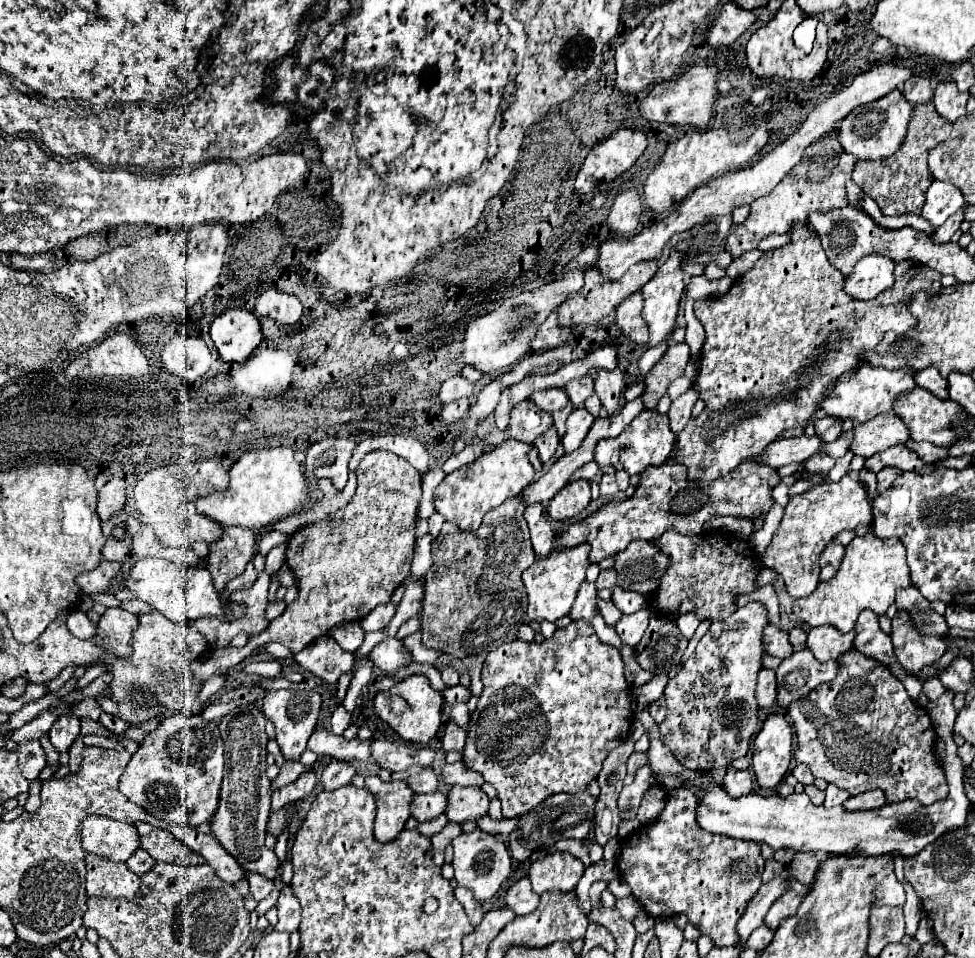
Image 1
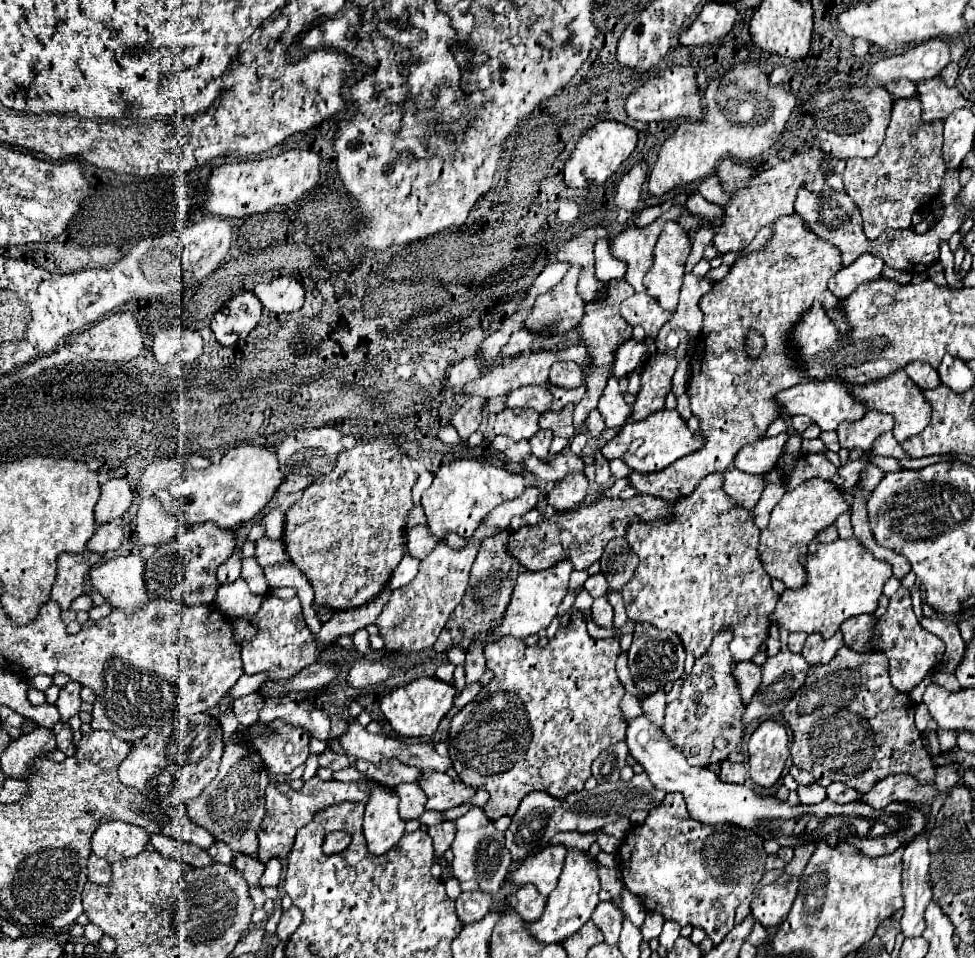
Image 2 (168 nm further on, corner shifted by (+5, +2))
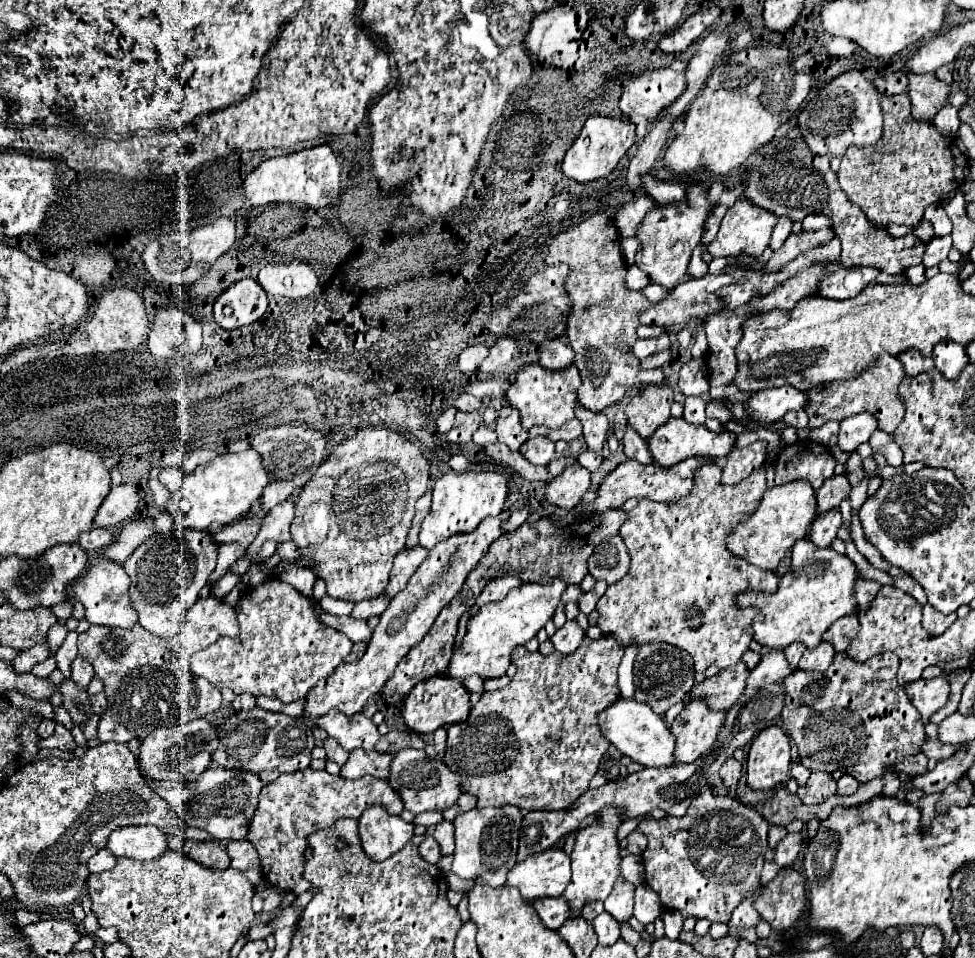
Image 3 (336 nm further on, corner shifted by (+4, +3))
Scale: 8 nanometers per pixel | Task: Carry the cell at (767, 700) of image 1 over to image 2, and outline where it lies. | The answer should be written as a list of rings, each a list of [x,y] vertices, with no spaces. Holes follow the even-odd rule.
[[[745,661],[739,663],[735,667],[735,677],[739,681],[739,689],[741,689],[741,697],[745,703],[751,701],[751,697],[755,695],[757,687],[761,685],[761,667],[755,665],[753,661]]]

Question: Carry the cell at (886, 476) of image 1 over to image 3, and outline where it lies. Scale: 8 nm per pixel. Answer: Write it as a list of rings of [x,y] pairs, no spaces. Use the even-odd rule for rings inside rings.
[[[852,452],[850,458],[848,458],[848,462],[846,462],[846,476],[848,476],[850,486],[856,486],[866,476],[866,472],[862,470],[862,458],[858,456],[858,452]]]

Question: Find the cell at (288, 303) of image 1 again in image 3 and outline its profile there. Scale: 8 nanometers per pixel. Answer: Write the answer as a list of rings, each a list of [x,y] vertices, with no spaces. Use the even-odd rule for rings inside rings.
[[[292,260],[284,264],[268,264],[258,274],[258,284],[270,296],[286,298],[306,298],[312,296],[318,286],[318,276],[302,260]]]

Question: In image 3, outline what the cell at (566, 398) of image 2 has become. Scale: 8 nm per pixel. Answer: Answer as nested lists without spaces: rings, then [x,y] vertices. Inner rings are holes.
[[[532,362],[512,382],[506,400],[510,398],[510,406],[520,412],[520,420],[526,430],[530,430],[532,426],[560,428],[564,422],[574,418],[578,388],[580,388],[580,374],[574,366],[568,366],[566,370],[546,370],[538,362]]]

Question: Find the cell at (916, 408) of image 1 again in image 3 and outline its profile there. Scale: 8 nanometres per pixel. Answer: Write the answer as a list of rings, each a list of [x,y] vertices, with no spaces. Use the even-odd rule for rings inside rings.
[[[878,354],[878,362],[870,366],[870,370],[864,370],[862,376],[848,380],[848,382],[826,382],[826,386],[814,386],[814,390],[808,390],[806,398],[806,414],[808,414],[808,426],[818,428],[822,422],[828,420],[844,420],[846,416],[870,412],[878,420],[878,428],[886,434],[894,434],[898,424],[904,418],[904,402],[898,398],[898,384],[904,378],[904,368],[896,356],[890,354]]]

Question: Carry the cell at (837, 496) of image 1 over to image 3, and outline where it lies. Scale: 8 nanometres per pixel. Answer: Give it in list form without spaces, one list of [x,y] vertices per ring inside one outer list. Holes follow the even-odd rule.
[[[788,482],[786,486],[774,486],[764,492],[762,502],[758,504],[758,510],[748,516],[744,522],[740,522],[728,536],[726,536],[726,548],[736,556],[742,558],[758,568],[776,570],[786,552],[794,546],[796,540],[804,538],[806,530],[810,528],[814,520],[814,508],[816,498],[814,490],[808,482]]]

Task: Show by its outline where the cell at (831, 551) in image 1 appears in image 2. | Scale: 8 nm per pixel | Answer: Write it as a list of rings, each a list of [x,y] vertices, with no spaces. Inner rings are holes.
[[[833,525],[833,527],[827,527],[827,531],[821,531],[821,533],[809,543],[809,553],[815,553],[819,545],[823,545],[823,543],[833,543],[833,541],[837,541],[837,539],[839,539],[839,537],[837,537],[837,527],[835,527],[835,525]]]

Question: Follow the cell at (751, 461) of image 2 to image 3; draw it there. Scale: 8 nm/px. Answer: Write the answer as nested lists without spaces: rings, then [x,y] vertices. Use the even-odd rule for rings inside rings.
[[[754,442],[746,448],[734,448],[722,468],[720,484],[736,484],[750,476],[766,458],[766,442]]]

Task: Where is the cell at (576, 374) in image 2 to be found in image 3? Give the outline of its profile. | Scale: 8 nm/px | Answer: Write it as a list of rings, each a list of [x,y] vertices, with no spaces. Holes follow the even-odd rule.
[[[552,338],[548,340],[542,348],[540,348],[540,358],[538,364],[548,368],[548,370],[560,370],[566,368],[574,362],[574,352],[572,348],[560,340],[560,338]]]

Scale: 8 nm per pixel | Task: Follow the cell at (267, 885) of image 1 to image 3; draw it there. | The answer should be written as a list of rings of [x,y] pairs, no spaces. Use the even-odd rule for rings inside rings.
[[[248,840],[228,842],[226,848],[228,848],[230,860],[232,860],[232,868],[236,868],[236,870],[246,870],[246,868],[252,868],[252,866],[260,864],[258,854]]]

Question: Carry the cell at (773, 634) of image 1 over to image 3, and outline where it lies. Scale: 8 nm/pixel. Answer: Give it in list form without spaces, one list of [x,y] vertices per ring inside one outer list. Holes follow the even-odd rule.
[[[706,462],[698,468],[698,474],[694,474],[694,494],[690,494],[690,498],[682,498],[682,502],[672,504],[642,498],[630,512],[626,512],[620,536],[630,554],[630,570],[622,580],[610,584],[596,604],[596,610],[600,608],[598,626],[604,636],[616,636],[624,648],[632,642],[636,648],[656,642],[678,646],[694,658],[694,670],[698,674],[702,674],[708,666],[718,666],[722,670],[736,664],[752,642],[752,618],[756,612],[752,608],[736,608],[736,594],[742,590],[774,592],[778,586],[776,572],[758,570],[756,566],[742,562],[742,558],[734,558],[724,546],[726,532],[748,518],[748,514],[752,514],[760,504],[762,494],[766,492],[764,466],[730,486],[720,486],[720,476],[722,470],[718,464]]]

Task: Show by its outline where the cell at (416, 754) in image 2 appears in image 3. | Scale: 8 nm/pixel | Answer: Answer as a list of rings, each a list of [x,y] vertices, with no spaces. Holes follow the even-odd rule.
[[[392,730],[392,732],[388,732],[386,736],[382,736],[378,740],[376,750],[378,752],[386,752],[386,754],[396,754],[402,748],[424,750],[424,746],[426,746],[424,740],[416,732],[398,732],[398,730]]]

